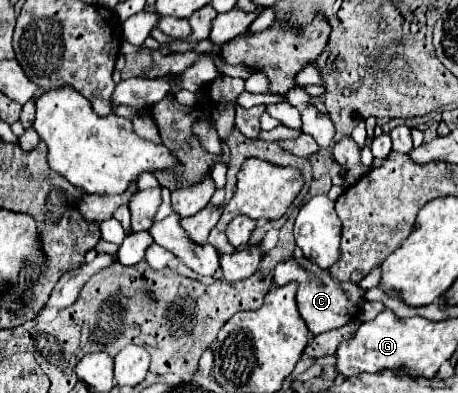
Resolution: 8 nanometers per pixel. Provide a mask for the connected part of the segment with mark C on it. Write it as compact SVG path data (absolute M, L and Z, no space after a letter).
M288 258L288 260L280 262L274 270L274 282L278 286L284 286L292 280L296 280L300 284L298 292L296 292L296 302L298 302L300 316L304 318L304 322L312 334L322 334L322 332L328 332L328 330L348 324L350 320L354 320L354 316L362 310L362 306L366 302L364 300L366 290L360 288L358 284L338 282L330 276L328 270L316 268L314 264L312 264L312 268L306 268L296 258Z

